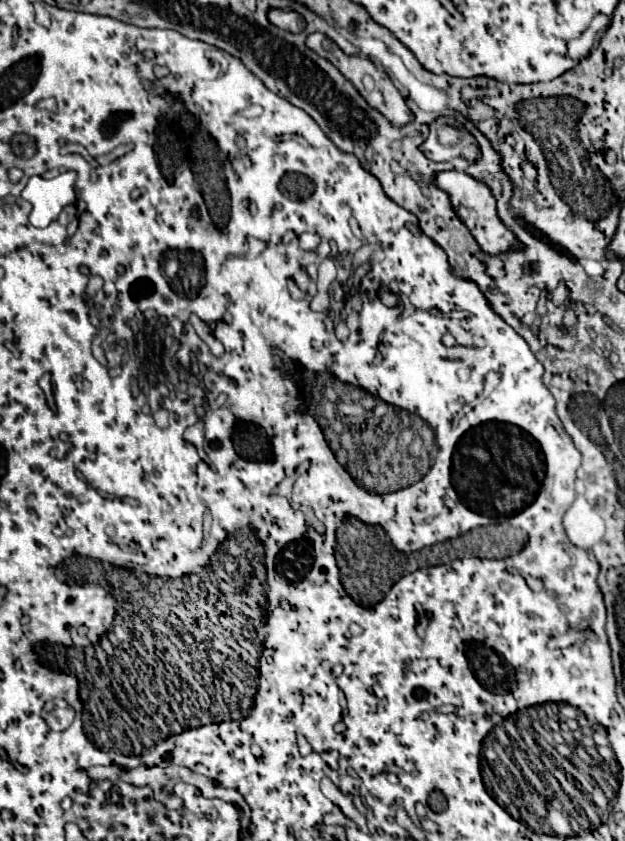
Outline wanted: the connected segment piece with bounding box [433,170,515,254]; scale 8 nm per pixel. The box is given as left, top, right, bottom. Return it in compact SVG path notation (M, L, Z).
M457 170L437 172L437 176L435 176L433 182L437 184L437 188L441 188L443 192L449 194L449 200L451 200L453 208L465 208L469 212L469 216L467 216L467 220L463 224L469 228L469 232L473 234L473 238L477 240L477 244L479 244L479 248L483 252L487 252L487 254L499 254L499 250L509 250L515 244L515 236L499 220L499 216L495 212L495 198L493 198L491 190L483 182L471 178L465 172L457 172Z

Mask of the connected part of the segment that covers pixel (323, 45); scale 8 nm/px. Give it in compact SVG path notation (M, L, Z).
M321 32L311 34L311 36L307 38L307 46L309 46L311 50L315 50L319 56L325 56L325 58L357 88L357 92L365 98L365 102L367 102L371 108L377 108L377 112L381 112L395 128L401 128L401 126L405 126L405 124L409 122L409 108L407 108L403 96L401 96L399 90L393 86L393 82L389 80L389 76L387 76L383 70L377 70L369 58L359 58L359 56L347 56L347 54L343 54L329 38L327 38L325 34L321 34Z

